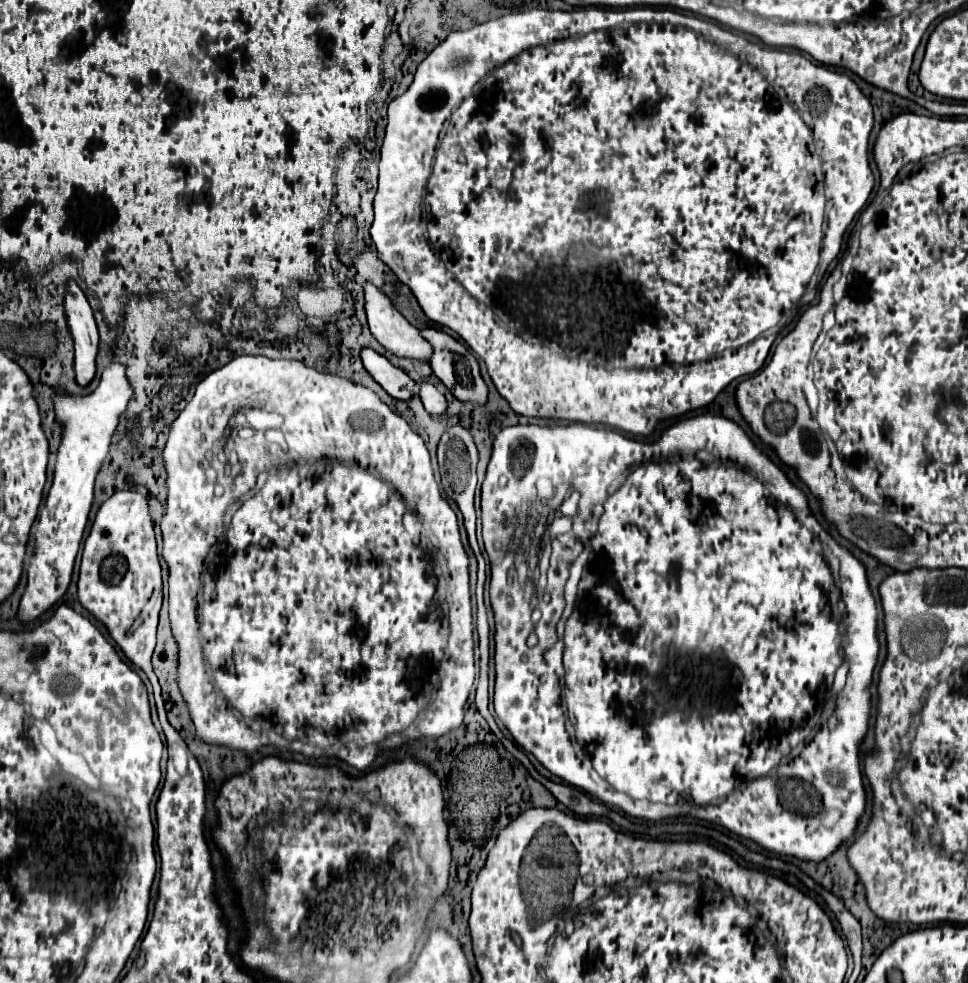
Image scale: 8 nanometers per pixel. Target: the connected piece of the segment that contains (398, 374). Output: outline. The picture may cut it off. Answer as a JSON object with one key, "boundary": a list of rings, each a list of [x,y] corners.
{"boundary":[[[364,347],[360,351],[362,363],[366,371],[390,393],[394,399],[410,399],[416,391],[416,383],[398,367],[394,367],[384,355],[376,353],[370,347]]]}

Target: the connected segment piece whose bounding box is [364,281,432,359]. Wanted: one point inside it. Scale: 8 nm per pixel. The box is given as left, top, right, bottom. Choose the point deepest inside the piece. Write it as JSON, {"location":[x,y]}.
{"location":[387,324]}

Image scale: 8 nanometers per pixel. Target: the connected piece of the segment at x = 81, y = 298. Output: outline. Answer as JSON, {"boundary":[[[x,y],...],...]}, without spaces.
{"boundary":[[[74,279],[66,281],[64,311],[76,349],[76,381],[78,385],[88,385],[96,373],[94,361],[96,361],[100,339],[88,299]]]}

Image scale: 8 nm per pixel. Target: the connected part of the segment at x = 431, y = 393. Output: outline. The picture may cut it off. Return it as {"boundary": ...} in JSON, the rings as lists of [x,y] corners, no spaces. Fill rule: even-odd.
{"boundary":[[[422,379],[418,383],[418,397],[422,399],[424,409],[430,415],[442,415],[446,411],[446,399],[444,399],[442,391],[430,379]]]}

